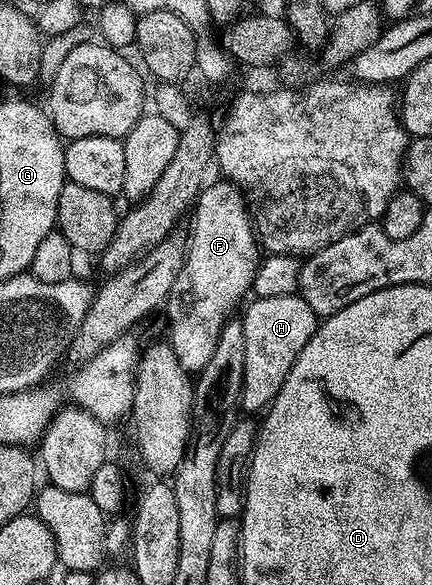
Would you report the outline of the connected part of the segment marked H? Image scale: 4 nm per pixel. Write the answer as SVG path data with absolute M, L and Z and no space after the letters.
M297 293L288 296L268 296L254 298L246 314L241 315L244 328L244 380L242 381L242 395L238 401L239 407L250 414L261 415L273 402L280 392L284 380L288 380L288 372L292 372L292 364L296 364L296 356L304 352L304 344L312 340L320 325L319 315L308 308L308 304Z

